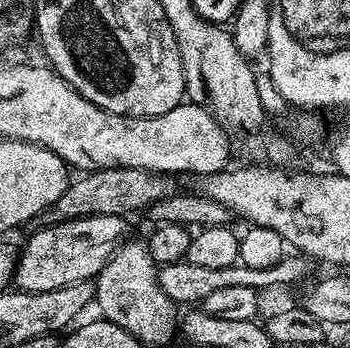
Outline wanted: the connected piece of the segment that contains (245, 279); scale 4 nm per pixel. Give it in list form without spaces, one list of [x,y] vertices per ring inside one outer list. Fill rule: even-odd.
[[[286,254],[282,260],[267,269],[250,269],[241,262],[232,266],[223,266],[218,270],[209,266],[195,266],[192,262],[177,260],[171,264],[164,264],[158,270],[158,284],[168,294],[168,298],[175,305],[198,306],[208,294],[227,286],[252,286],[259,290],[278,288],[281,284],[294,284],[305,278],[310,272],[311,257],[303,254]],[[294,255],[294,256],[291,256]]]

